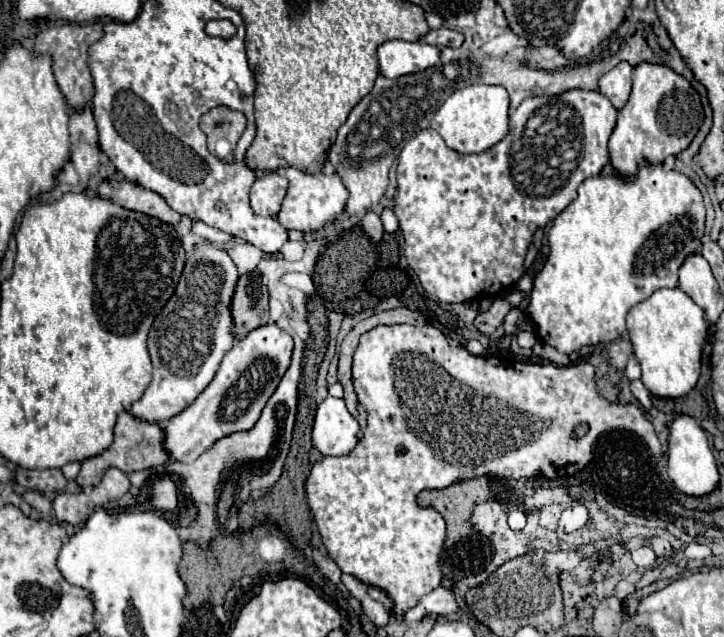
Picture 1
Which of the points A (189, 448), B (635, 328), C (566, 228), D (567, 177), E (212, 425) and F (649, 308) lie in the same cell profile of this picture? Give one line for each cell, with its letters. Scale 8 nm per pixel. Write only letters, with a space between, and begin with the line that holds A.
A E
B F
C
D

